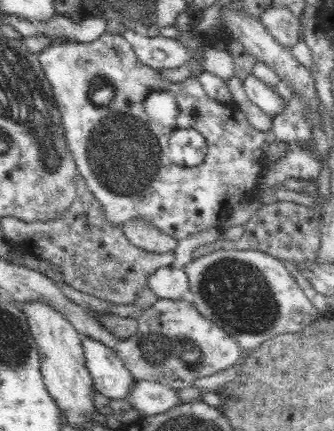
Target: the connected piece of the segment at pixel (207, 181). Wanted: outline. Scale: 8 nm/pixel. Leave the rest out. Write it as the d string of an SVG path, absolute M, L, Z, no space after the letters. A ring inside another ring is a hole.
M105 32L92 43L73 43L59 39L43 49L38 55L39 62L57 101L61 121L64 127L67 147L73 154L78 173L86 182L87 188L101 204L103 216L113 224L122 227L124 221L141 218L149 221L177 241L203 229L215 227L223 233L221 222L230 215L233 206L257 198L257 187L263 173L264 152L261 145L264 141L275 140L301 142L310 148L315 146L313 128L306 115L306 104L303 99L293 94L286 103L286 109L272 121L268 132L261 132L251 126L242 112L236 107L223 105L207 96L195 75L184 83L173 83L161 77L161 71L153 70L143 64L132 46L123 35ZM157 89L171 90L179 105L179 127L192 127L203 134L207 144L207 155L204 164L195 167L177 165L170 158L168 149L169 129L156 125L146 115L143 101L151 91Z

